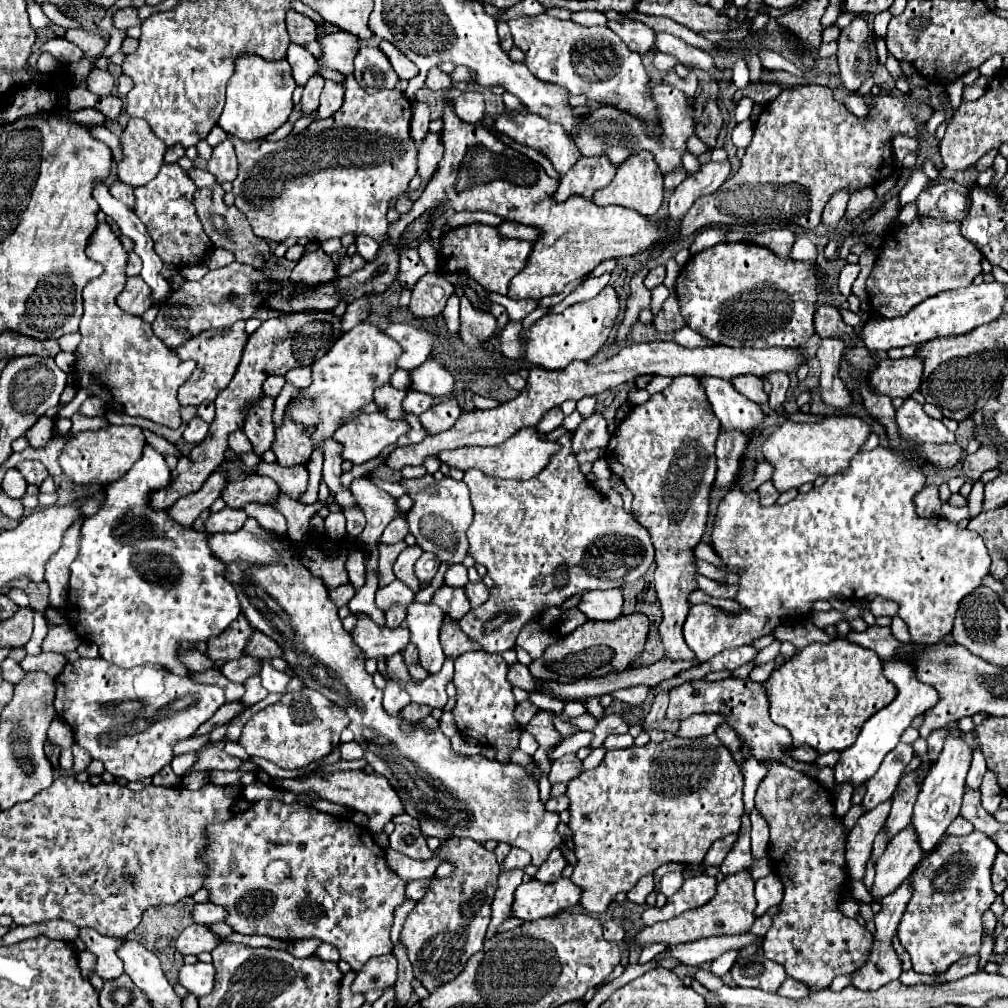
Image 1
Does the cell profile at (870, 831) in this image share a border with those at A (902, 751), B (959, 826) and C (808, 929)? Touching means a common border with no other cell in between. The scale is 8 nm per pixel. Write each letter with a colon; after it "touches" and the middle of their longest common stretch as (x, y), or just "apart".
A: touches (878, 805)
B: apart
C: touches (846, 858)

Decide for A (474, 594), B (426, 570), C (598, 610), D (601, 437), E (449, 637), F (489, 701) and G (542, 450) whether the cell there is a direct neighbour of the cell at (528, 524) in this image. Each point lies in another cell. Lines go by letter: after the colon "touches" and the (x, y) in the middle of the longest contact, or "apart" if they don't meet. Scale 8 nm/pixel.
A: touches (482, 603)
B: apart
C: touches (603, 590)
D: touches (572, 443)
E: touches (468, 637)
F: touches (491, 652)
G: touches (515, 478)

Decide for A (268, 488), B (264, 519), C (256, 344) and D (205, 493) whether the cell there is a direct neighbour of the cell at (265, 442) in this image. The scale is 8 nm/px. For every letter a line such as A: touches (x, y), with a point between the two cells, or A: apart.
A: apart
B: apart
C: touches (249, 410)
D: apart

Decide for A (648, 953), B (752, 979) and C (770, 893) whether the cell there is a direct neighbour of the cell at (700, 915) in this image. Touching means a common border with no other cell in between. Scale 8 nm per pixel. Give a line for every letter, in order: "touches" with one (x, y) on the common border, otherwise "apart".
A: touches (656, 942)
B: apart
C: touches (755, 899)

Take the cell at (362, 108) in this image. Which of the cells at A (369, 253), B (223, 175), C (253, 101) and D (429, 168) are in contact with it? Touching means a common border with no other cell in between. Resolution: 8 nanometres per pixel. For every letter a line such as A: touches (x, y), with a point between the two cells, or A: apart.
A: touches (369, 236)
B: touches (236, 157)
C: touches (246, 141)
D: touches (416, 159)

